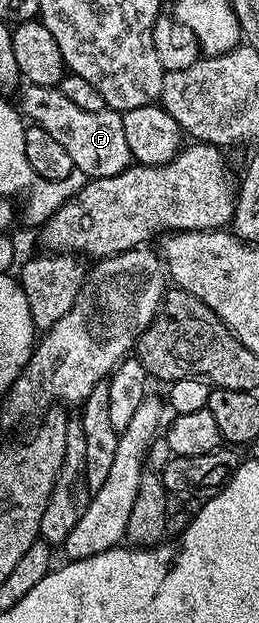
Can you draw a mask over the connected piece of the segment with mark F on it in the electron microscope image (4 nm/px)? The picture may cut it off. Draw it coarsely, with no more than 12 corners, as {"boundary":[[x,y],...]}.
{"boundary":[[60,86],[20,88],[19,110],[89,179],[131,165],[122,112],[87,113]]}

